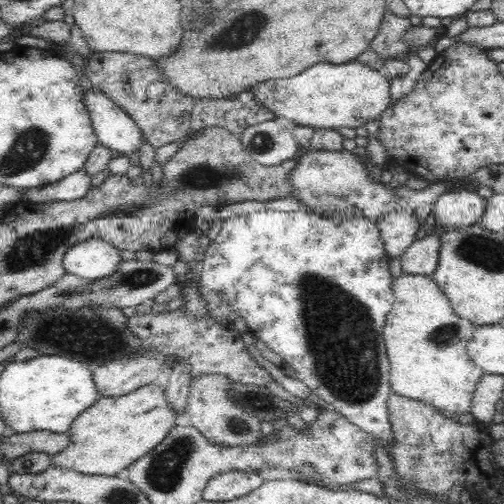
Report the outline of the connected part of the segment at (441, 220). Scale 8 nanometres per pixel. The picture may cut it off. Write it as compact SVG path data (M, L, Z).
M460 190L442 194L434 204L436 224L444 230L461 229L481 222L485 199L477 192Z

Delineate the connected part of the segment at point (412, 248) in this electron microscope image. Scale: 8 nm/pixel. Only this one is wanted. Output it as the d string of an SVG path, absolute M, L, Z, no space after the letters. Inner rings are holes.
M436 234L427 235L422 240L416 239L399 256L403 272L432 276L439 261L440 248L442 248L442 238Z

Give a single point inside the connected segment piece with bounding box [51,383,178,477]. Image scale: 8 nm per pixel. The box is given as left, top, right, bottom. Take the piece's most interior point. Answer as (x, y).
(115, 431)

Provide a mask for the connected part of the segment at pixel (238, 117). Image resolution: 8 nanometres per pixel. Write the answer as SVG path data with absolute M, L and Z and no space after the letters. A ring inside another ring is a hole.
M250 91L222 98L200 98L193 106L191 129L187 136L194 136L208 126L221 126L240 136L248 126L274 118L270 110L256 105Z

